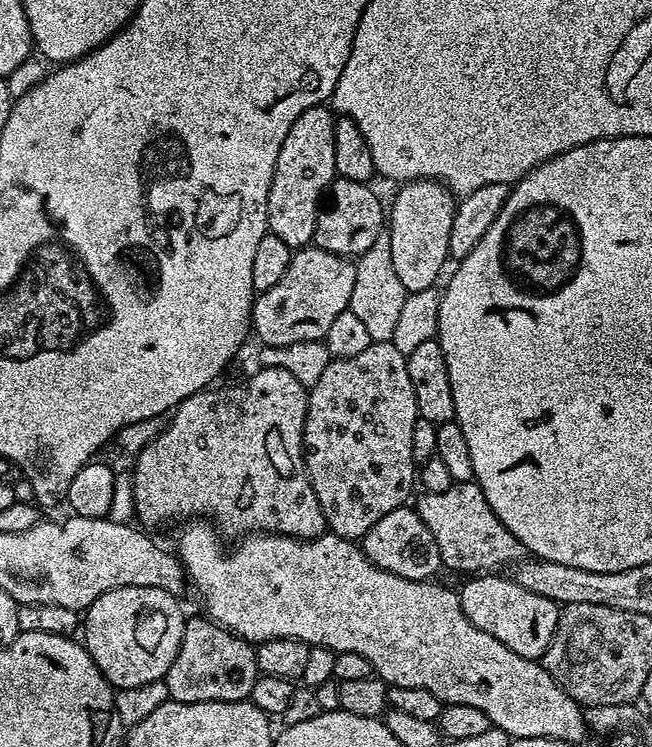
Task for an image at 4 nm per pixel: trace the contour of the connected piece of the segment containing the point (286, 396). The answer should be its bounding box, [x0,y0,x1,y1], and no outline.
[130,366,328,540]

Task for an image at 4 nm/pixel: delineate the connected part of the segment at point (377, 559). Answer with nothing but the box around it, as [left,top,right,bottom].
[362,506,442,580]

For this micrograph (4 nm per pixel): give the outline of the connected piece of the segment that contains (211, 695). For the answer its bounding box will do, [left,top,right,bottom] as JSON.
[163,618,257,704]

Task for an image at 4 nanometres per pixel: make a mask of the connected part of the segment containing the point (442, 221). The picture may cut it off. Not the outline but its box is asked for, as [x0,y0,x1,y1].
[386,180,457,294]

